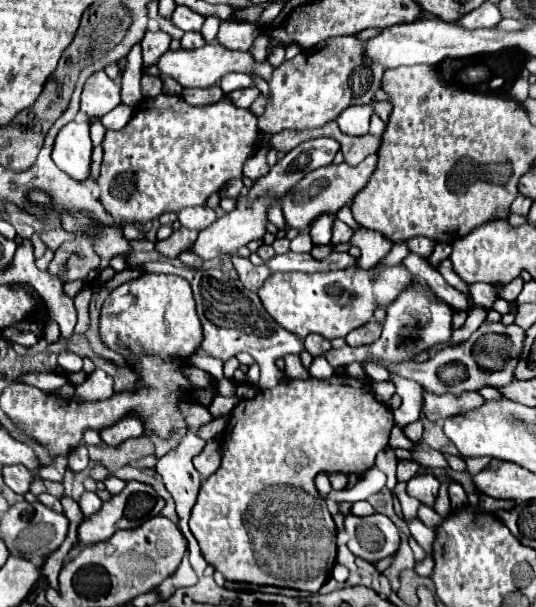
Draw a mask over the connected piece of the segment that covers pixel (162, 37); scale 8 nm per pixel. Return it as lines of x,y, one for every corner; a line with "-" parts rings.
146,31
142,39
142,57
144,57
144,67
154,65
154,61
168,51
172,37
164,31

